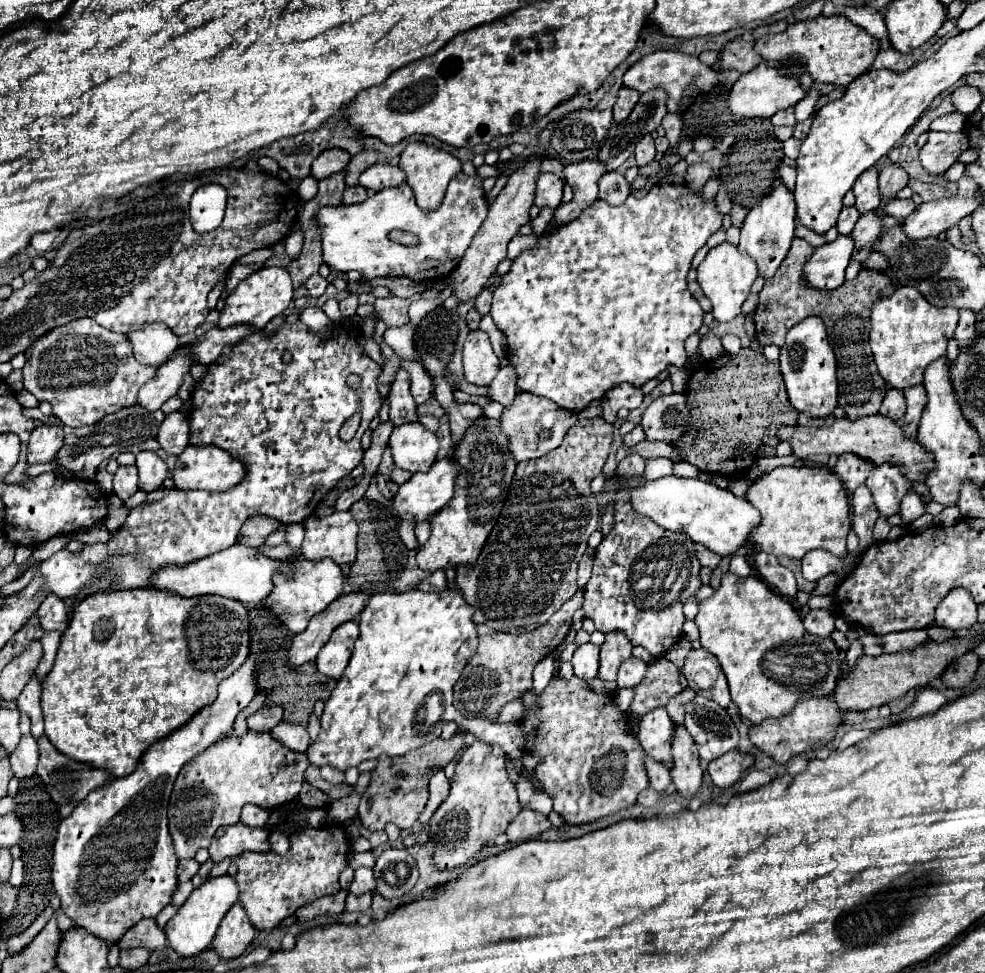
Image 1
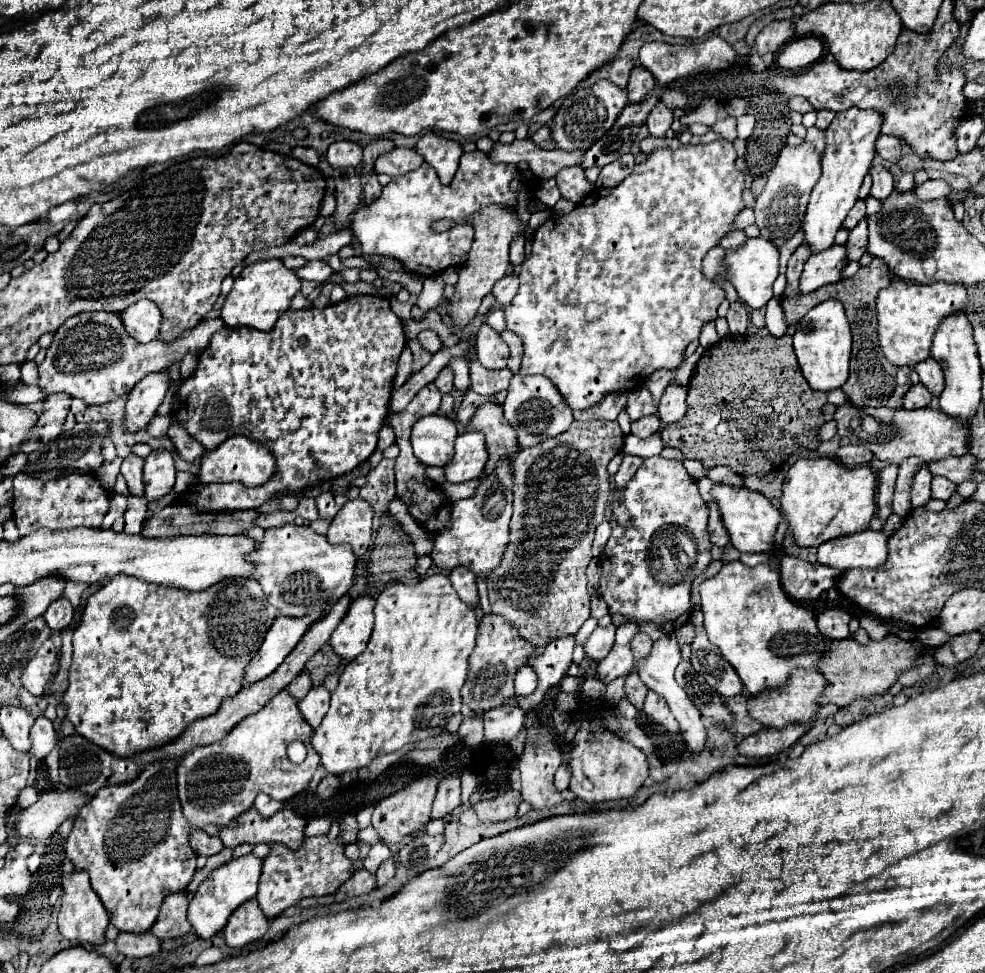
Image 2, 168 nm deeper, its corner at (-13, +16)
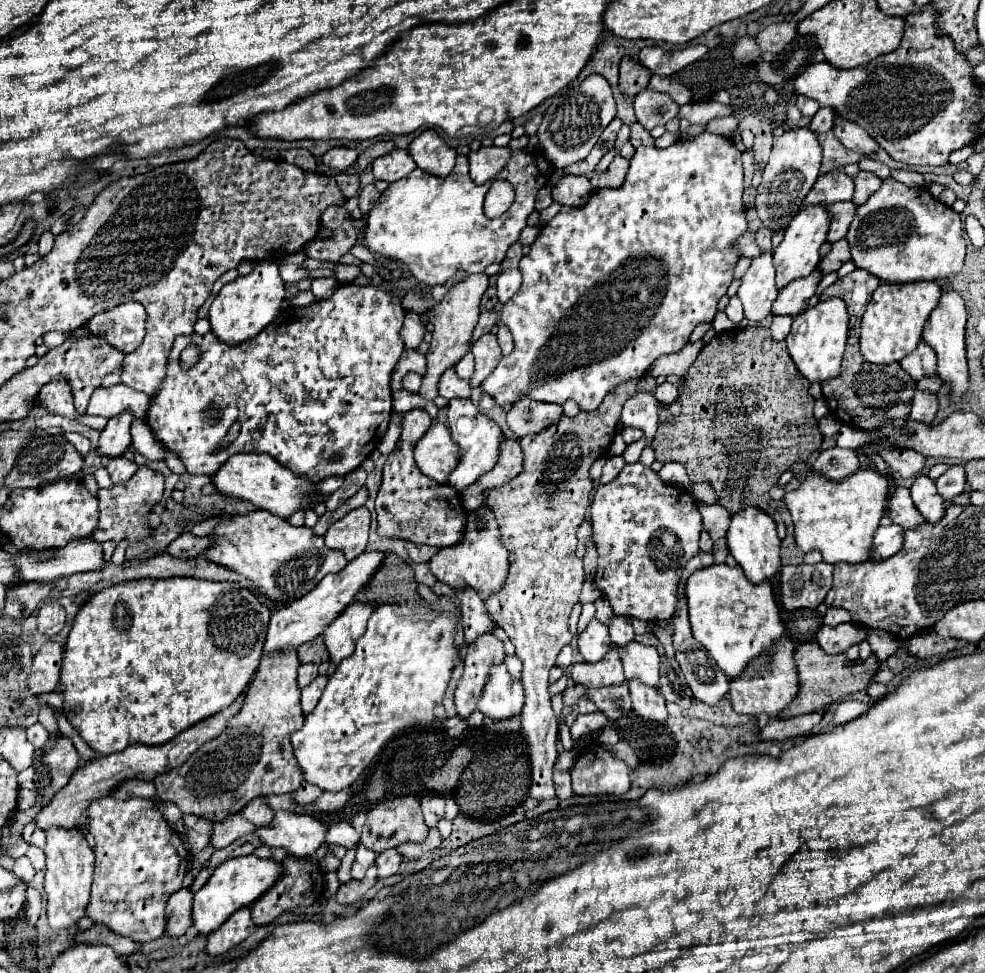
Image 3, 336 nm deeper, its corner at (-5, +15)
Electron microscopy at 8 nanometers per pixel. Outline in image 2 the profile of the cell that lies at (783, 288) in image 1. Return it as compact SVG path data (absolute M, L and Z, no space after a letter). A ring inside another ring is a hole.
M800 244L794 254L788 260L788 270L786 270L786 290L782 294L782 310L784 310L784 320L788 326L794 326L810 308L814 308L816 304L828 300L828 298L836 298L842 302L850 328L852 328L852 360L850 360L850 378L848 382L842 386L842 390L846 392L848 400L852 406L888 406L888 408L902 408L902 396L906 394L906 390L910 388L910 374L902 374L902 384L896 382L896 374L898 374L898 366L890 364L886 360L886 356L882 356L880 344L878 344L878 326L876 326L876 296L882 288L890 286L892 278L890 278L890 268L886 266L884 260L874 258L868 266L862 266L852 278L844 278L840 282L822 286L810 294L802 294L798 292L800 286L800 274L802 274L802 264L808 260L808 252L810 248L806 248L806 244Z

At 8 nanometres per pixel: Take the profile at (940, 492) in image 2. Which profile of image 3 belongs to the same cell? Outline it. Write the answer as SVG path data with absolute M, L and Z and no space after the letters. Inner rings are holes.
M954 465L950 467L944 475L940 475L940 479L936 481L938 493L946 499L952 501L956 495L960 495L966 487L966 477L964 477L964 467L962 465Z

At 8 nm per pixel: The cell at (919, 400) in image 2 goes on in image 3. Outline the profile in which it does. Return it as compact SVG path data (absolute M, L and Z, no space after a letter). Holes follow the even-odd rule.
M918 389L916 395L914 395L914 401L912 401L910 419L928 425L936 417L936 411L938 411L938 397L936 395L930 395L930 393L922 393Z

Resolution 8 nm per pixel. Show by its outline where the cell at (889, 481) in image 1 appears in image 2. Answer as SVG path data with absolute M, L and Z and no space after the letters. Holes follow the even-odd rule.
M922 464L912 478L912 506L914 508L920 508L930 500L930 480L932 480L932 474L928 466Z

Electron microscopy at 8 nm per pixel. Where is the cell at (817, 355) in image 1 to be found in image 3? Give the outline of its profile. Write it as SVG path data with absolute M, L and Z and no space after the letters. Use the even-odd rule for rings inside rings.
M838 297L820 301L818 305L806 309L798 319L792 323L792 331L786 337L786 345L790 351L790 357L794 359L798 371L808 381L828 381L838 377L840 373L840 361L844 355L844 345L848 337L848 311L846 303Z

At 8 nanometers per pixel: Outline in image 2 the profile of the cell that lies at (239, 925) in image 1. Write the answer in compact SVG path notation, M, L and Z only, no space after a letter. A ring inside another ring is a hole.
M252 898L232 912L228 924L224 926L224 940L230 948L238 948L262 938L266 930L268 918L262 914L258 902Z

